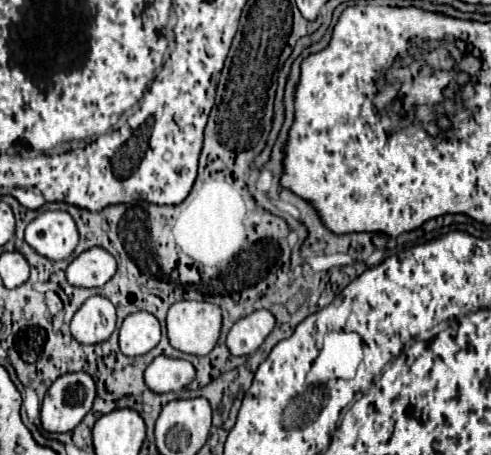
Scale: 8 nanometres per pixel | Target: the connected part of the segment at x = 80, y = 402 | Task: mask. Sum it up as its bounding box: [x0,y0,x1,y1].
[42,373,96,433]

